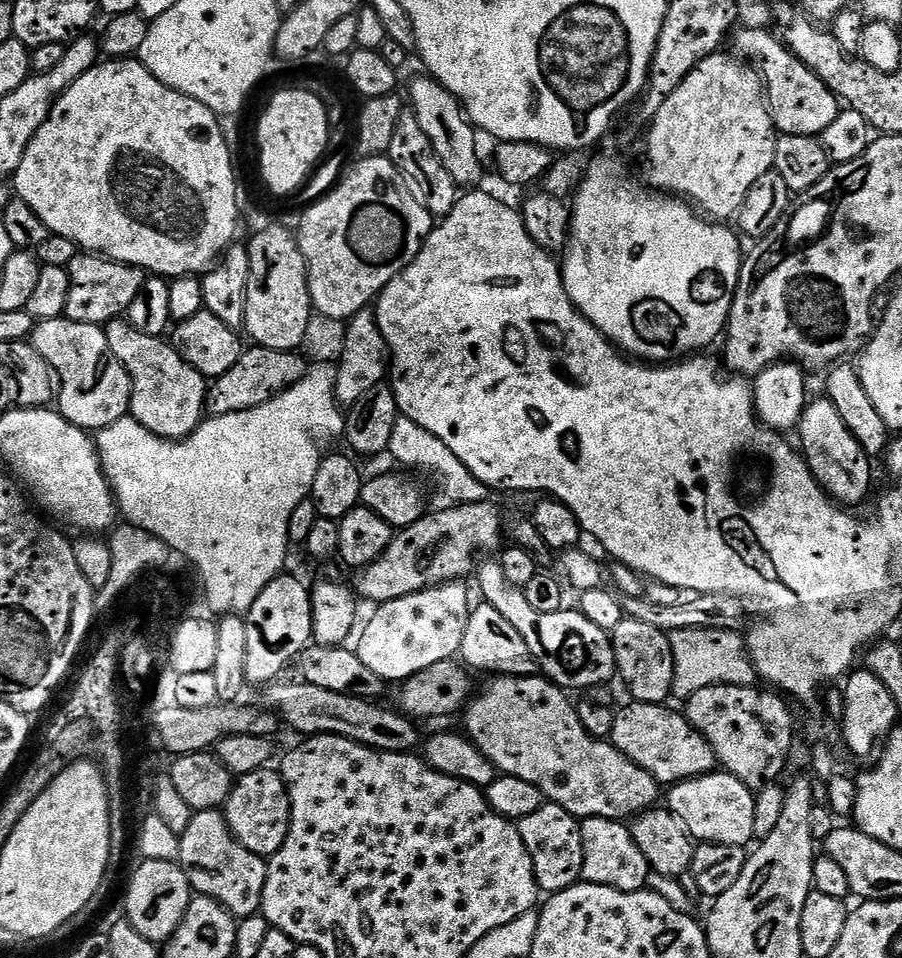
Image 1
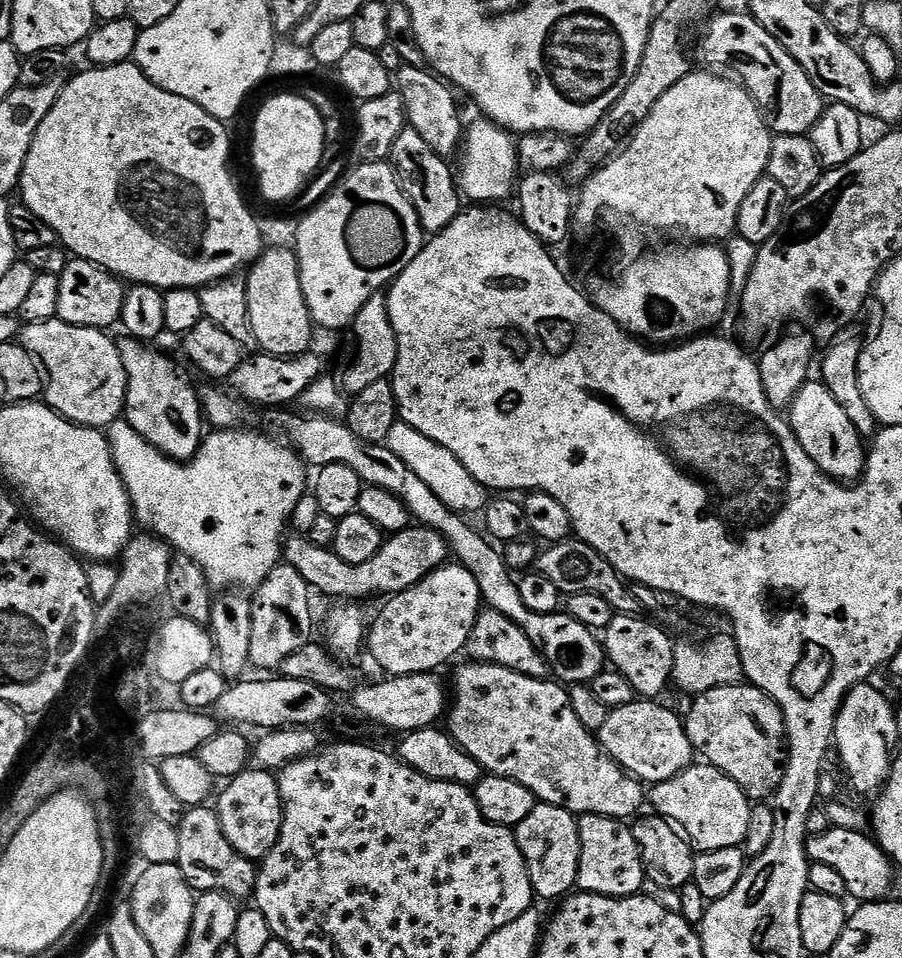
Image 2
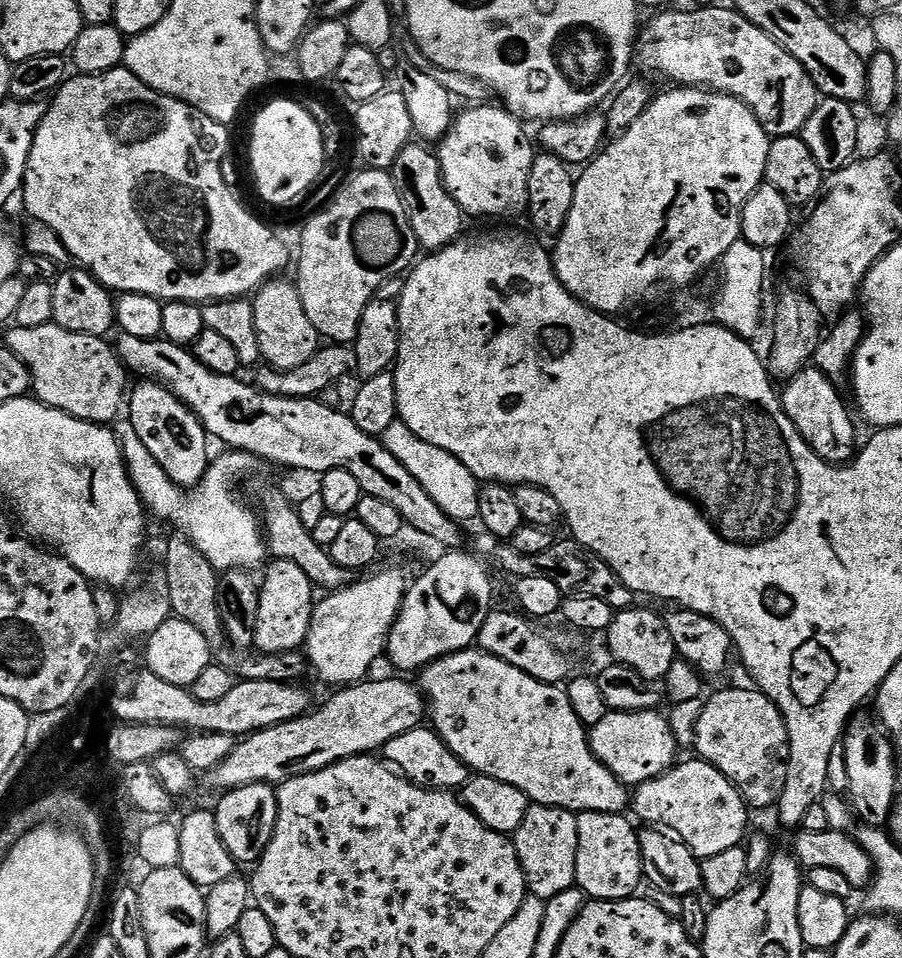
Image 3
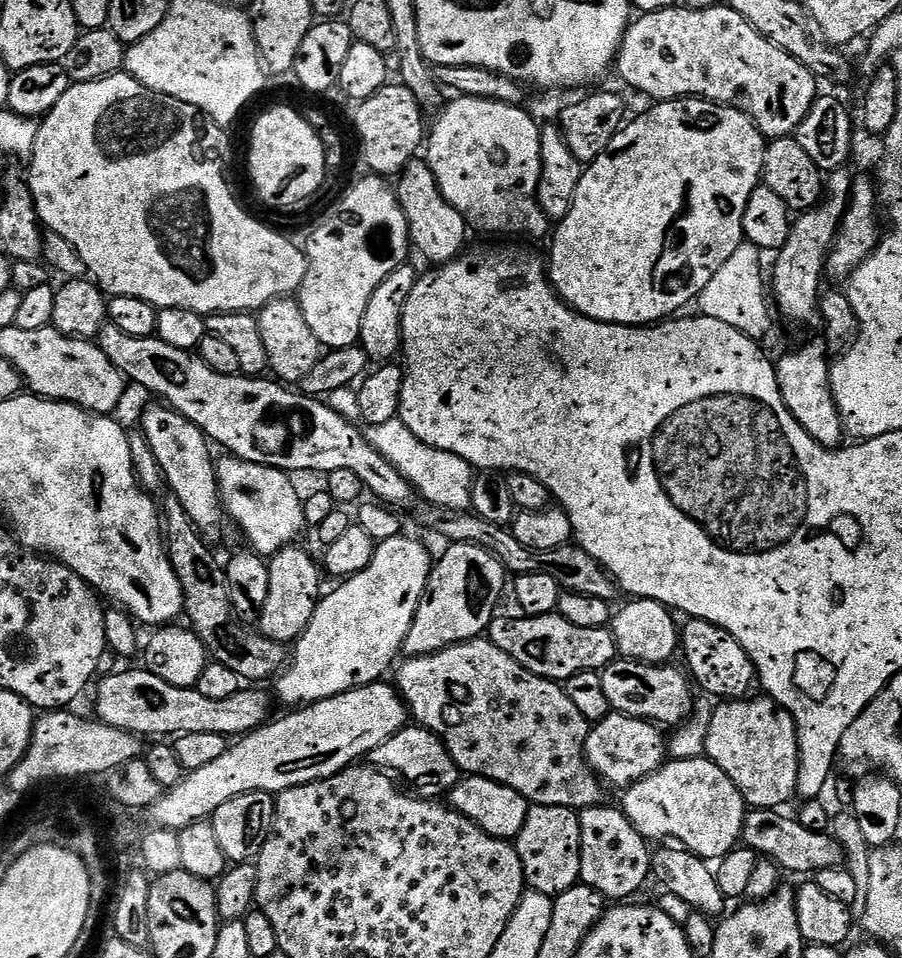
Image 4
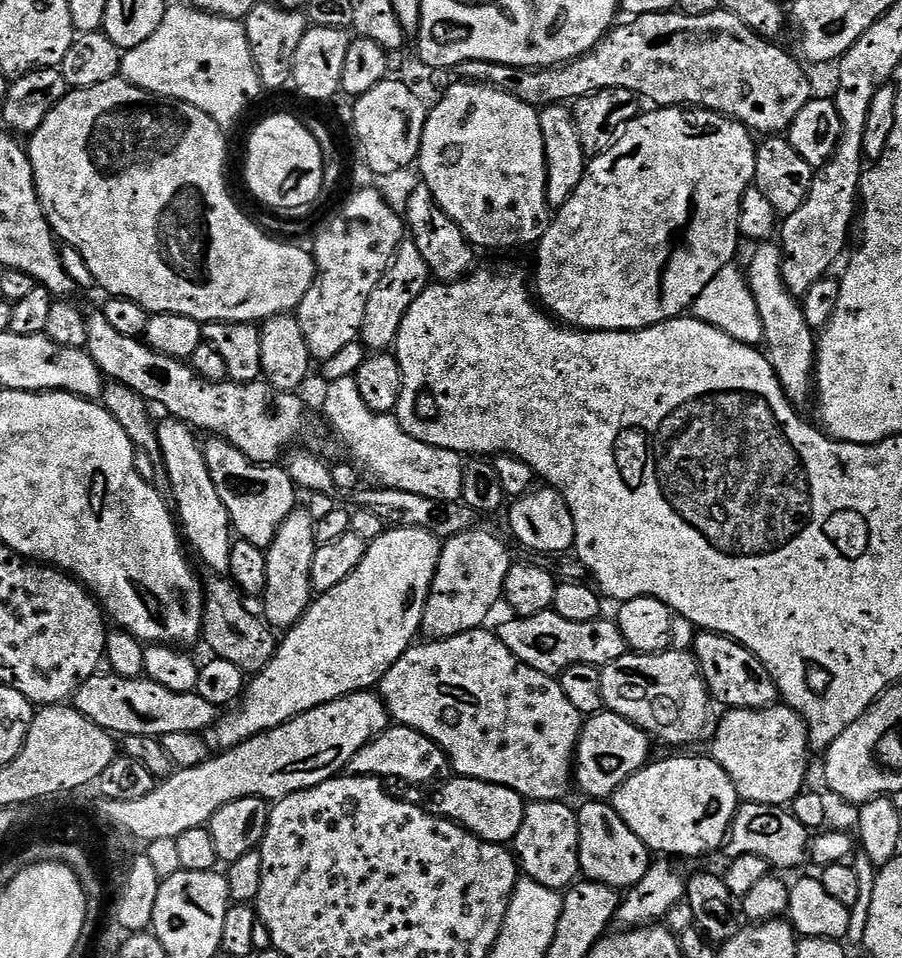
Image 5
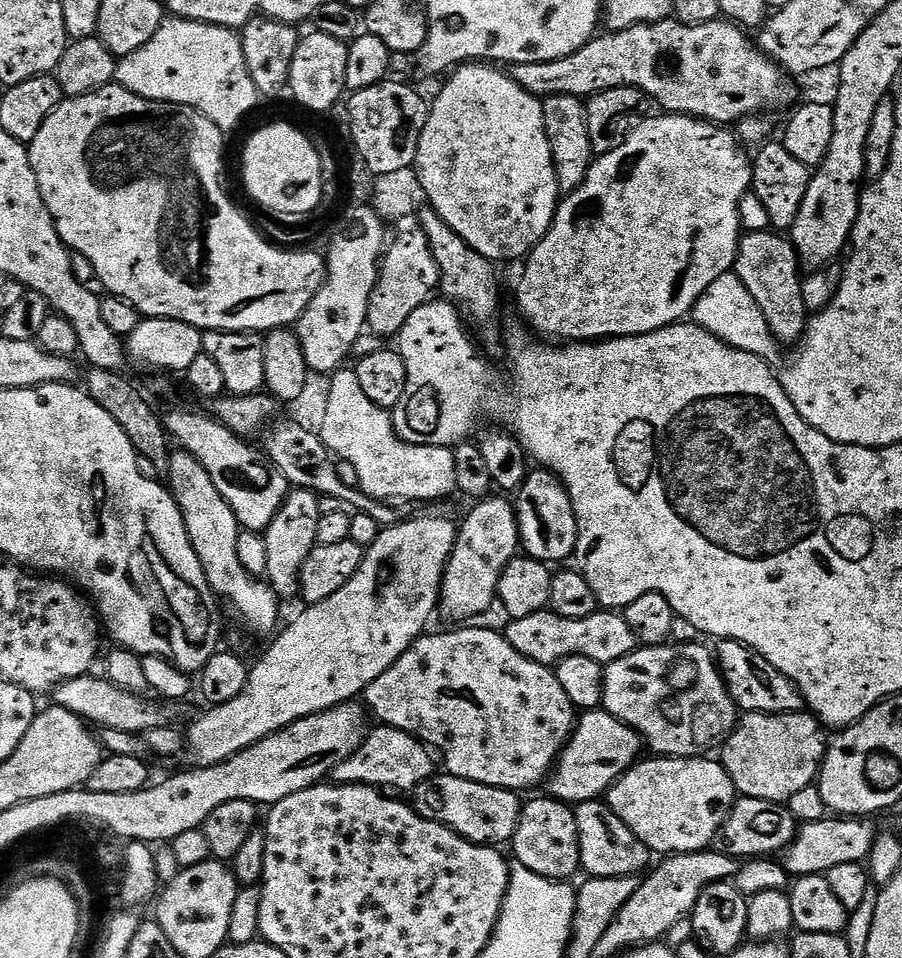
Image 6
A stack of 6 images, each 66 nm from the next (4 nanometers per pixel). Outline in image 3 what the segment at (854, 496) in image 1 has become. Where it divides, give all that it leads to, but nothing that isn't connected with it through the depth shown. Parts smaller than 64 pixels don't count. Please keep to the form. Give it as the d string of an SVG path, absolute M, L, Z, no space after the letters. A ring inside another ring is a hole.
M809 366L787 381L783 388L784 412L790 422L794 422L798 434L802 434L804 441L812 447L814 454L818 454L828 464L847 464L858 451L856 428L852 425L852 416L834 381L815 366Z

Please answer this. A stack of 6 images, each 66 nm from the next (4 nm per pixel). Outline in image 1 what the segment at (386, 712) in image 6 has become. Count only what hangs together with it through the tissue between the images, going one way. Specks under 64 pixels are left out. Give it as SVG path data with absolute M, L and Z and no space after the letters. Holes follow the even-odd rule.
M543 675L496 676L484 689L477 691L467 705L464 728L469 740L490 758L497 773L538 786L545 801L562 806L571 816L580 820L610 818L621 822L648 811L661 799L662 785L642 766L622 754L611 742L591 736L582 726L576 713L576 704L568 701L569 693Z

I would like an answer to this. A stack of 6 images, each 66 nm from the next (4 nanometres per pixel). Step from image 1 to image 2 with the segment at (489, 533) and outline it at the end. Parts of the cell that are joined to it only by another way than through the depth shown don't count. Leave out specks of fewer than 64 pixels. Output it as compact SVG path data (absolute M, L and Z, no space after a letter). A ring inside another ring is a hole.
M409 526L401 532L393 532L381 543L378 554L366 562L351 564L342 558L331 547L316 544L304 534L292 534L285 539L282 545L283 563L294 566L298 574L308 583L309 589L321 592L324 596L337 596L340 602L364 602L367 596L384 596L391 598L404 592L407 588L413 588L418 582L422 582L436 568L442 568L450 560L450 545L441 532L435 532L433 528L423 526Z

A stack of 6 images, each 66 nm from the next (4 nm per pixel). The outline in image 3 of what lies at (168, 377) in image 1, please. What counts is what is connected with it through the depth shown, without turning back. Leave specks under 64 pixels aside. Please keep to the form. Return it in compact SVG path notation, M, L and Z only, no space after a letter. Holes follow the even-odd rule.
M140 382L135 388L136 385L126 400L126 419L134 426L134 434L138 434L142 446L154 454L154 462L166 470L177 486L185 490L195 489L210 463L208 431L200 424L199 418L163 384Z

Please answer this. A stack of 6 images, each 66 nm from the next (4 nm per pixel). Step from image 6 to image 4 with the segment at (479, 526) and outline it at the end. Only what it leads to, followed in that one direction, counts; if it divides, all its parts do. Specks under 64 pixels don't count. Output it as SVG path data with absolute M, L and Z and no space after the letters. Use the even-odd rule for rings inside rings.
M449 543L445 548L448 549L444 557L433 563L428 588L418 602L414 622L404 639L405 657L429 656L451 644L483 637L497 615L496 603L500 600L500 591L506 588L506 573L498 558L494 558L490 550L473 544Z

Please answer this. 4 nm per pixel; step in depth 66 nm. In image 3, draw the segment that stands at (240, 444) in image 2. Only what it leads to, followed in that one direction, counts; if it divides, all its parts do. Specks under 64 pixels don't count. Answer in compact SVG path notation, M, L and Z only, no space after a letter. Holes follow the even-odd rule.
M117 419L114 431L120 442L128 476L132 479L132 485L140 495L145 509L151 515L153 512L158 519L173 524L172 528L193 543L218 573L256 570L260 563L263 565L269 559L261 517L253 509L252 513L242 501L236 500L236 483L255 470L256 464L258 465L257 457L248 452L224 450L217 460L215 457L209 463L198 487L195 490L185 490L170 479L166 470L158 466L158 462L154 462L154 454L150 454L150 450L142 446L128 419Z

